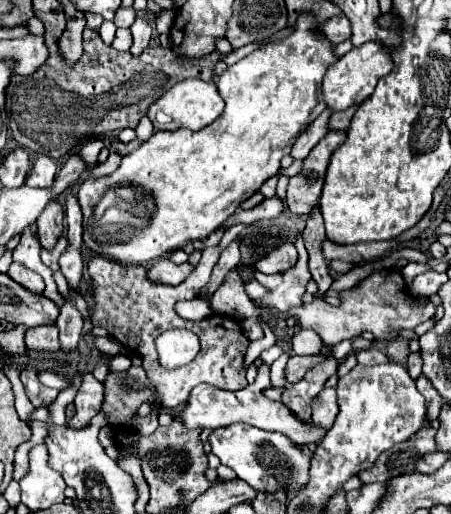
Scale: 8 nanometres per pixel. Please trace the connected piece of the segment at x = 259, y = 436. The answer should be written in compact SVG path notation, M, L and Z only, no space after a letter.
M228 425L212 431L208 443L220 463L234 469L236 477L246 481L258 493L274 493L282 489L288 497L294 497L308 485L310 453L280 433L268 433L250 425Z

